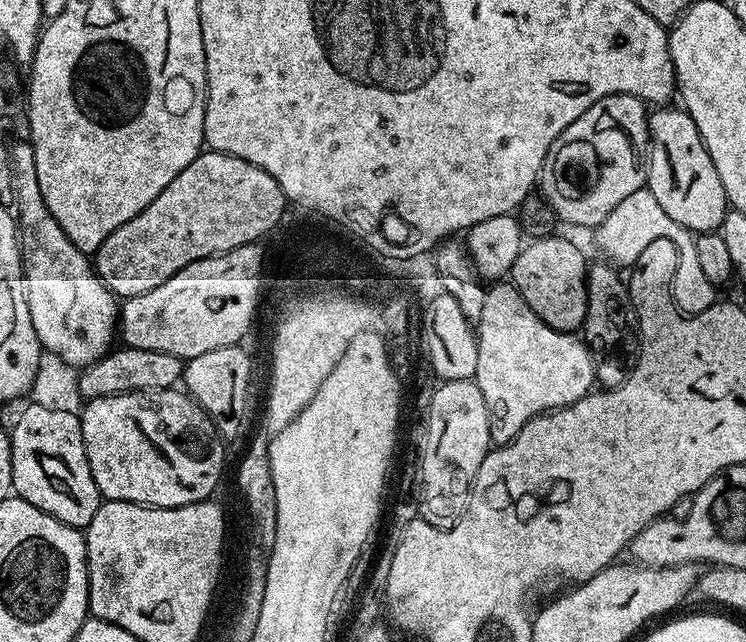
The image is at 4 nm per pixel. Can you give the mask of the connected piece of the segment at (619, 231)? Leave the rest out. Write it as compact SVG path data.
M647 186L630 194L630 198L624 199L623 202L618 202L618 206L614 206L614 210L610 210L608 217L600 223L599 228L595 229L594 236L597 246L609 256L605 257L613 265L624 270L631 269L638 254L642 254L642 250L646 250L646 246L654 242L654 238L670 238L670 242L674 242L676 247L674 253L676 261L672 273L672 300L676 303L676 307L685 314L691 314L706 310L711 304L717 303L717 285L712 284L710 278L706 278L706 274L702 274L694 251L693 233L678 226L678 222L674 222L674 218L670 218L670 214L662 210L658 198L650 194Z

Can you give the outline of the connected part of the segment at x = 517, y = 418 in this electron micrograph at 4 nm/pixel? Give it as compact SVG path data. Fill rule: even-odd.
M496 282L493 284L496 285L493 288L489 287L484 297L482 318L478 325L478 335L476 338L476 345L478 346L478 370L474 379L478 390L482 390L482 398L486 398L486 410L488 411L488 421L490 422L492 444L499 446L501 444L509 444L518 434L518 430L522 430L522 426L526 426L526 422L530 422L536 416L541 416L543 412L553 412L555 408L565 408L587 396L590 389L596 384L596 365L593 353L579 335L570 332L559 332L551 328L546 322L542 322L542 318L538 318L538 314L534 314L534 310L530 310L528 303L521 298L519 290L511 283Z

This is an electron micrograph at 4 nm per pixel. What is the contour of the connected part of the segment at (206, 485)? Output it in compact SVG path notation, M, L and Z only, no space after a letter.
M163 388L153 392L123 392L113 396L103 396L87 401L83 405L84 412L79 413L80 429L82 430L82 442L86 450L86 458L90 462L90 474L94 474L94 482L98 486L101 497L105 501L121 500L131 504L143 504L145 508L177 508L187 504L198 504L202 500L207 500L213 494L212 491L220 484L220 475L224 472L224 447L225 441L222 439L216 423L206 414L203 406L192 399L187 391L176 388Z

